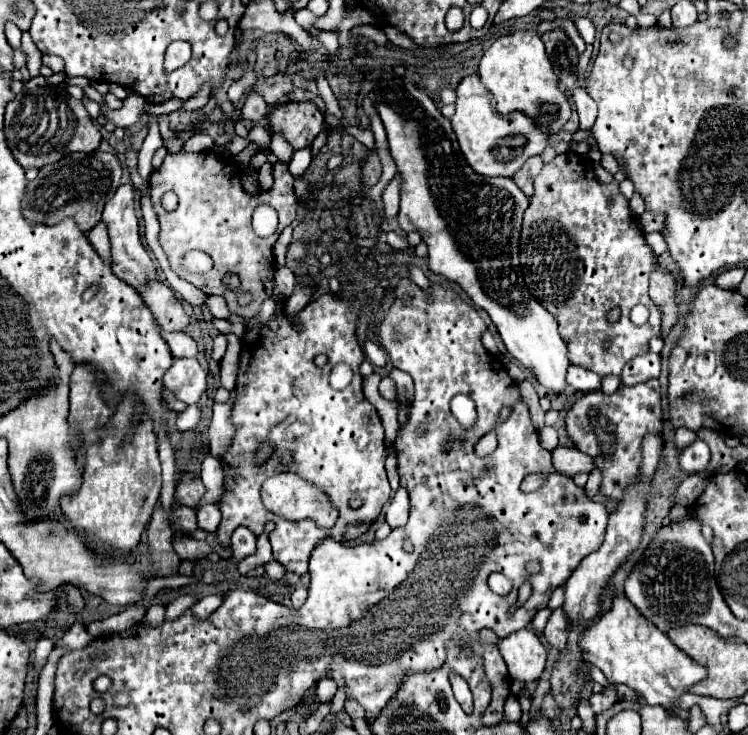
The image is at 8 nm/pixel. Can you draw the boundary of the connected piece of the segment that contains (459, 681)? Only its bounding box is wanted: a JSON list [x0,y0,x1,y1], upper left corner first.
[450,672,472,714]

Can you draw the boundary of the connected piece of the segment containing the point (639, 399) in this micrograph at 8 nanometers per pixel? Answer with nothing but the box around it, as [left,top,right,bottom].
[566,380,662,502]

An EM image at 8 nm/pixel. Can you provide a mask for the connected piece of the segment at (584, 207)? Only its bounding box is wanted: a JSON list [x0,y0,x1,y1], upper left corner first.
[520,154,660,376]

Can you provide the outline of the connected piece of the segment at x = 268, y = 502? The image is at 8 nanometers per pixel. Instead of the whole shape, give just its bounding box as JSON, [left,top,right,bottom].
[262,472,338,529]

